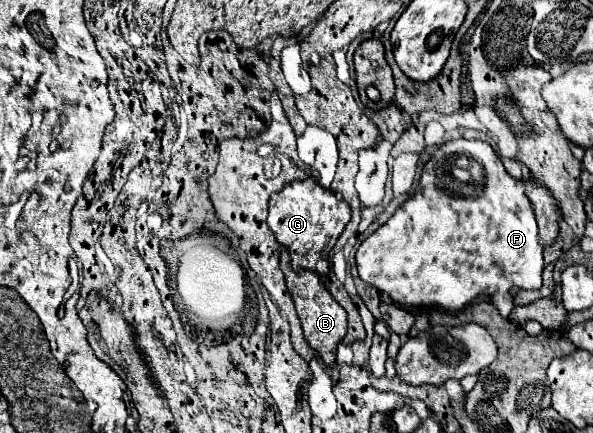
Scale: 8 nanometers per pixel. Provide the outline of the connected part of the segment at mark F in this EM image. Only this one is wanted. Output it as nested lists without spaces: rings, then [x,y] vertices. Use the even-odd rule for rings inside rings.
[[[451,140],[425,162],[417,192],[407,198],[379,230],[363,240],[355,260],[363,282],[389,294],[393,302],[405,308],[459,312],[471,304],[473,298],[489,296],[507,318],[513,308],[511,288],[541,288],[543,246],[523,180],[509,176],[501,156],[491,144],[483,140]]]

